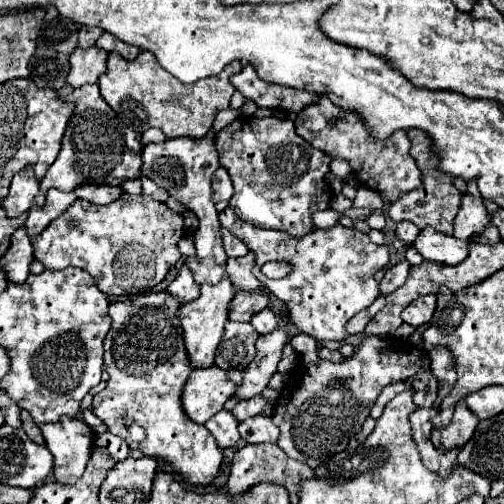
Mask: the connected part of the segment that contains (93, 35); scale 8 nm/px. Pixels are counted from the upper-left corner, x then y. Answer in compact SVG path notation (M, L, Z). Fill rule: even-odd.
M82 26L82 28L80 28L78 46L80 46L80 48L90 48L90 46L94 46L94 42L96 42L102 34L104 34L104 30L102 30L102 28L96 28L96 26L92 26L92 28Z

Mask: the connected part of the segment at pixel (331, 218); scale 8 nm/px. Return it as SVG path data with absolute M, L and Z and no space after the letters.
M322 210L312 216L312 222L314 222L314 228L330 228L330 226L338 224L338 218L340 218L340 212Z

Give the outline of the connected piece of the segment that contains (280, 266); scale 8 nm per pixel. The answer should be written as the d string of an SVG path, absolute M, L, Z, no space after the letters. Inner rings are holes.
M268 262L268 264L262 266L262 272L268 278L284 278L290 272L290 264L286 264L286 262Z

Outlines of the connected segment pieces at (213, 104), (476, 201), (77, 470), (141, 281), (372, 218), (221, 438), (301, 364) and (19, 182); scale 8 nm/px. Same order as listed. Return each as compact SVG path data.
M142 50L136 60L124 60L118 52L110 52L108 72L100 76L98 88L120 120L134 132L144 132L156 126L168 138L202 138L212 128L216 114L230 106L230 96L234 92L230 76L240 70L242 62L234 60L222 70L222 74L218 74L218 86L212 86L212 78L204 78L194 84L180 84L180 80L160 68L156 56L152 56L148 50Z
M472 180L468 182L468 188L462 194L460 212L456 214L456 220L454 220L454 236L460 240L470 240L470 236L482 232L488 222L490 222L490 216L482 204L482 196L478 192L476 180Z
M66 416L54 424L42 424L40 430L54 456L54 478L60 484L74 484L84 474L92 454L92 428L78 418Z
M124 192L118 200L104 206L94 206L88 200L78 198L60 216L60 220L54 220L40 236L32 238L32 246L34 246L34 258L40 260L46 268L64 270L68 266L78 266L94 276L96 286L104 294L130 296L130 294L146 292L164 280L166 272L180 260L178 242L184 234L186 234L186 228L184 228L182 214L170 210L164 202L156 202L144 194L130 196Z
M374 210L374 212L366 218L366 222L368 222L370 228L378 228L378 230L384 230L384 228L386 228L386 216L384 216L382 210Z
M220 410L204 426L212 432L212 436L216 438L220 448L234 446L238 442L238 438L240 438L238 420L236 420L236 416L232 416L230 410Z
M364 332L352 336L352 340L354 354L342 362L320 360L318 342L308 334L296 334L290 340L298 362L294 374L280 392L272 422L280 428L276 444L290 458L304 462L310 468L318 468L328 456L348 448L348 440L360 432L384 386L412 378L422 370L430 370L428 354L406 340L364 336Z
M22 168L14 174L14 180L10 184L10 192L2 202L2 208L8 212L10 218L20 216L22 212L28 212L34 204L36 196L40 194L40 184L34 176L34 168Z

